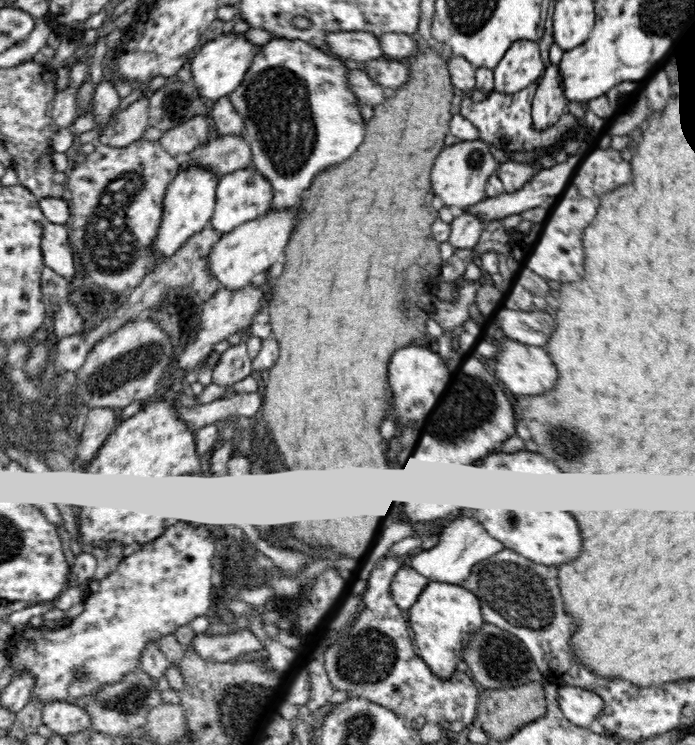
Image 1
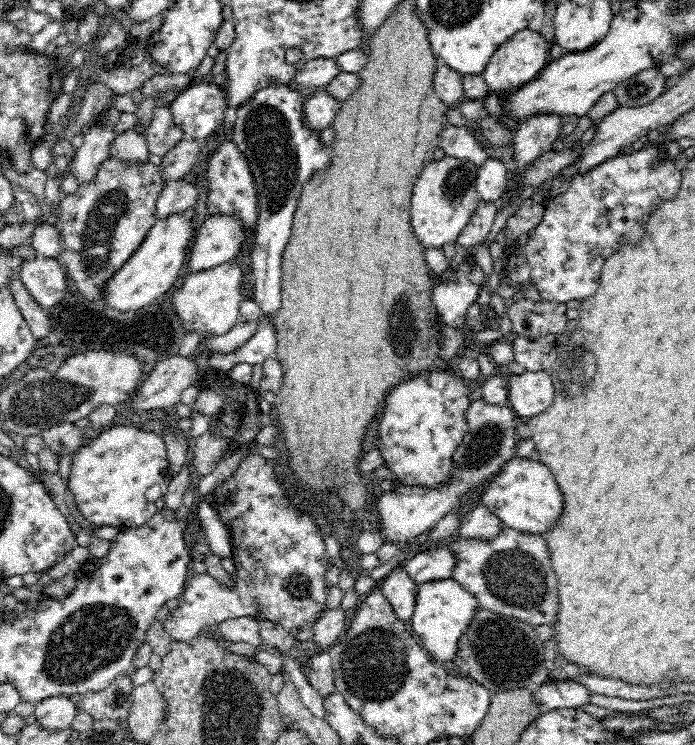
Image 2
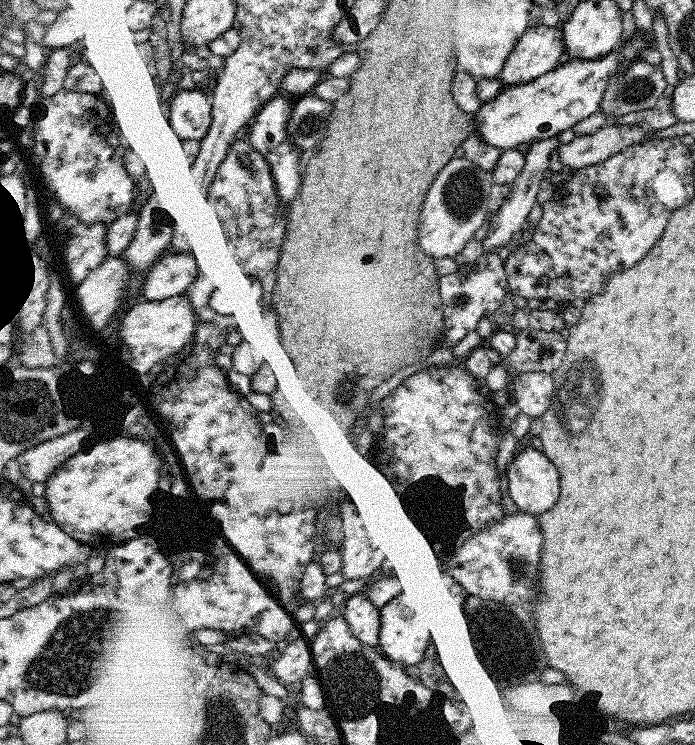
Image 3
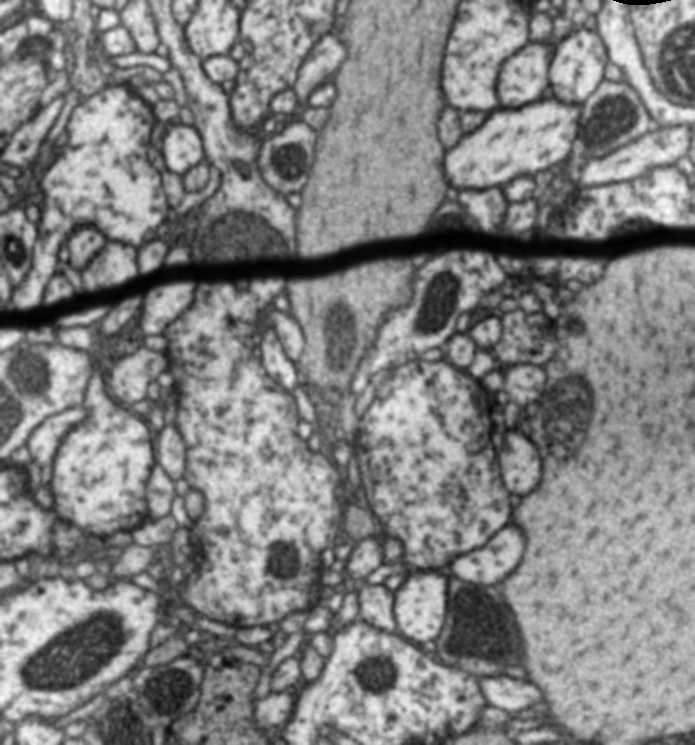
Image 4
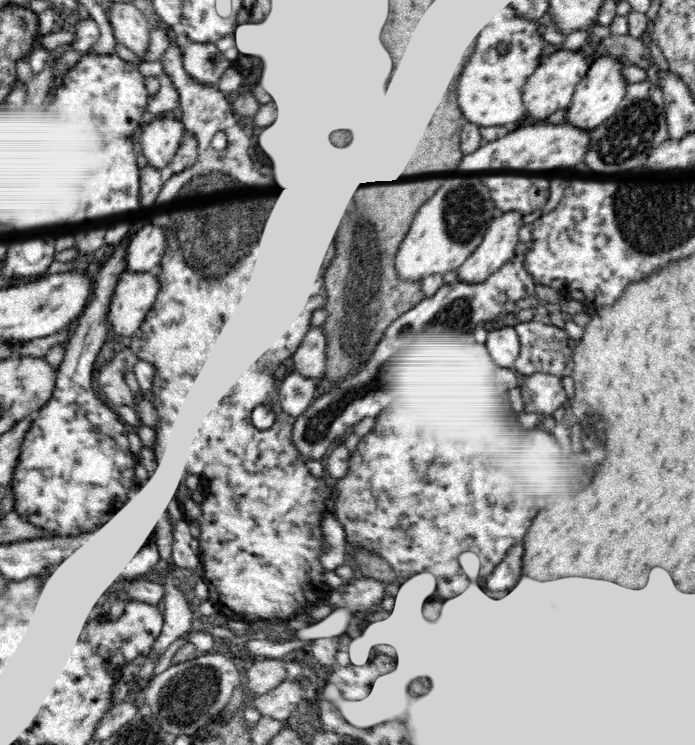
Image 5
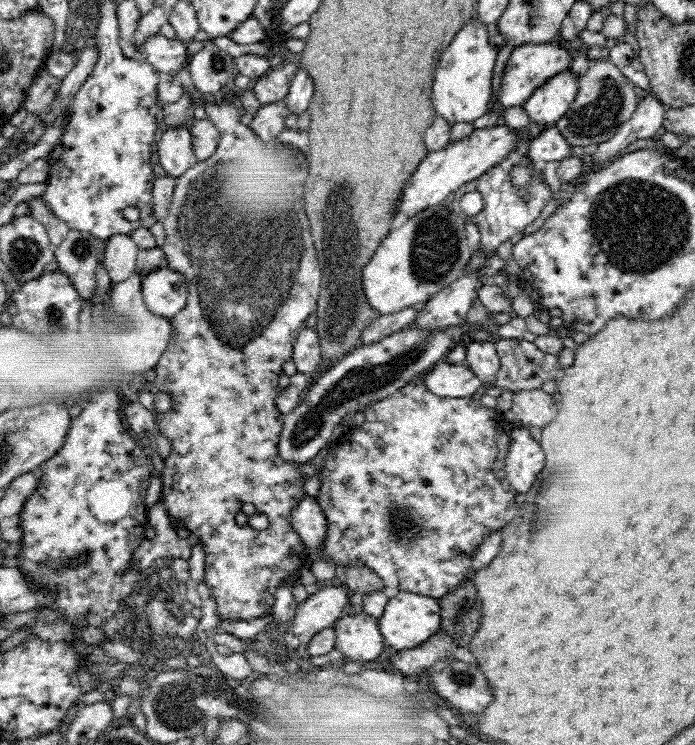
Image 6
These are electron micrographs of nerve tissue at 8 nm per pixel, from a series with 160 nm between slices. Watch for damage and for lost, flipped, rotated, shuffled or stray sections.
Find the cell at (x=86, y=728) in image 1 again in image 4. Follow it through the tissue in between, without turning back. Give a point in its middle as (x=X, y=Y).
(x=38, y=738)

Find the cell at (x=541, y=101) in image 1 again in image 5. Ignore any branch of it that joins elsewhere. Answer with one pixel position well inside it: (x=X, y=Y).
(x=499, y=244)

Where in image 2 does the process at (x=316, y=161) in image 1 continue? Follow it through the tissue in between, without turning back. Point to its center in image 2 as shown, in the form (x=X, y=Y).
(x=269, y=131)

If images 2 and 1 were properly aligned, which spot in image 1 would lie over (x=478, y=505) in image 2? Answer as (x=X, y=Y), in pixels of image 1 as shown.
(x=472, y=517)

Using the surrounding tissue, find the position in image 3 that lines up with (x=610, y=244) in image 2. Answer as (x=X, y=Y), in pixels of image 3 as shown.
(x=615, y=241)

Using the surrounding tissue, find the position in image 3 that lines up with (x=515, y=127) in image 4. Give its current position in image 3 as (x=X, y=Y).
(x=526, y=104)

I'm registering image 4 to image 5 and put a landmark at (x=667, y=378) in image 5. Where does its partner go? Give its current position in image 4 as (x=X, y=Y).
(x=646, y=375)

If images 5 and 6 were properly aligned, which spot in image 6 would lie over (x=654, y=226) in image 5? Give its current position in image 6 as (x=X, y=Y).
(x=637, y=243)

